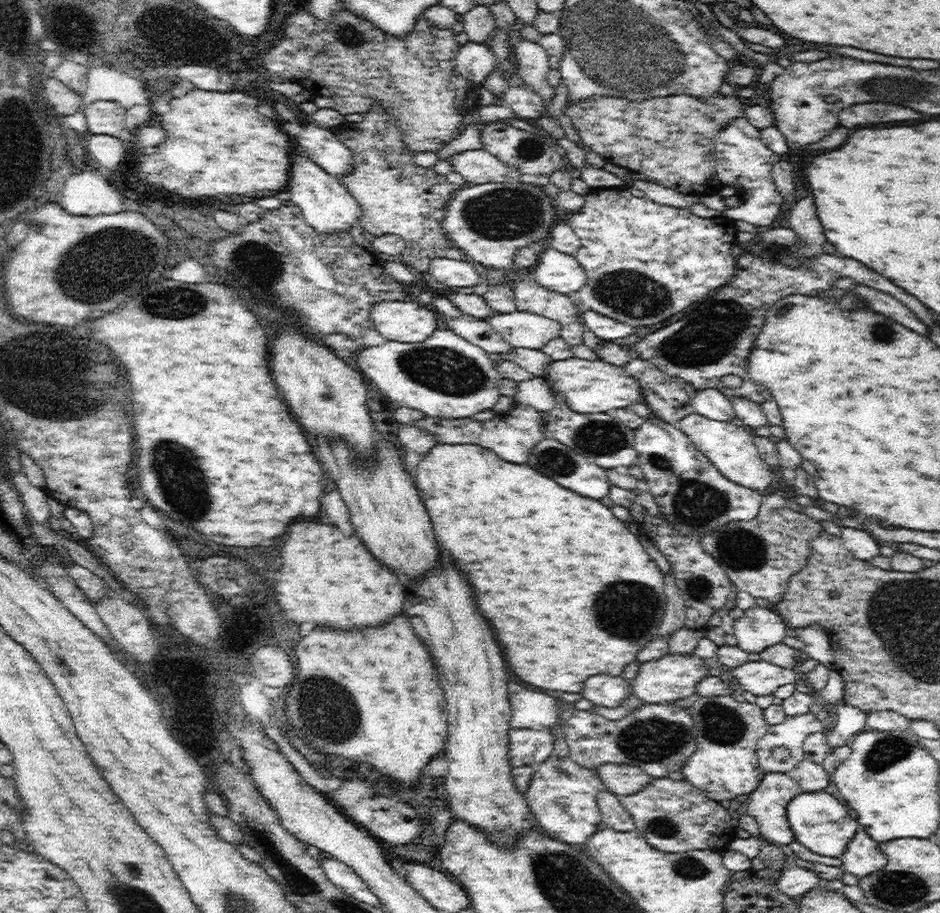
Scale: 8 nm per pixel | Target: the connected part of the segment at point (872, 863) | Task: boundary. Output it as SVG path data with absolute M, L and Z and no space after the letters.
M859 827L841 856L842 868L858 879L883 869L887 858L880 845Z

